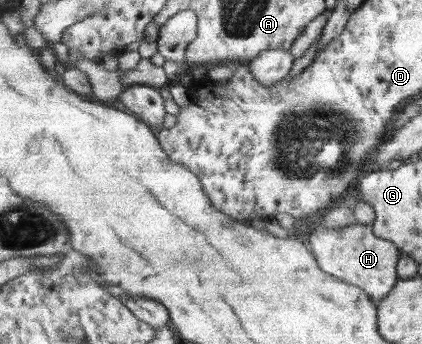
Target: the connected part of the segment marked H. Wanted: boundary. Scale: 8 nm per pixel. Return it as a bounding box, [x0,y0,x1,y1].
[309,224,402,301]

